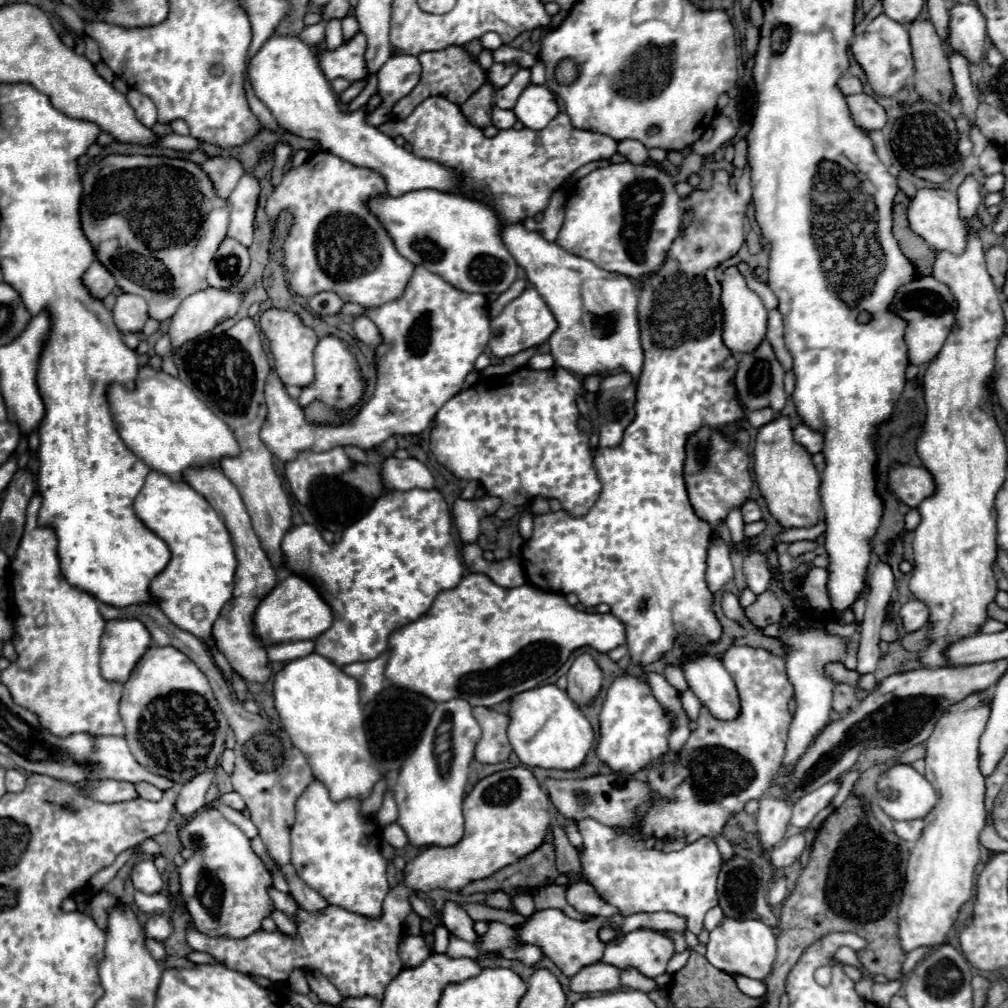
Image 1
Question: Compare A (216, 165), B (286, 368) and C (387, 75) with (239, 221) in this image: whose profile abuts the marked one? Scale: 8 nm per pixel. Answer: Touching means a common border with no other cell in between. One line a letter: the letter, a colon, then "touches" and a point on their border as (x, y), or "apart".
A: touches (235, 186)
B: apart
C: apart

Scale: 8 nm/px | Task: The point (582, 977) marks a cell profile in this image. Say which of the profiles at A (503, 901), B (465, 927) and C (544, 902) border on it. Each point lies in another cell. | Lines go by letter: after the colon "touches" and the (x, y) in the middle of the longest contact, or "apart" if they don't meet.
A: apart
B: apart
C: apart

